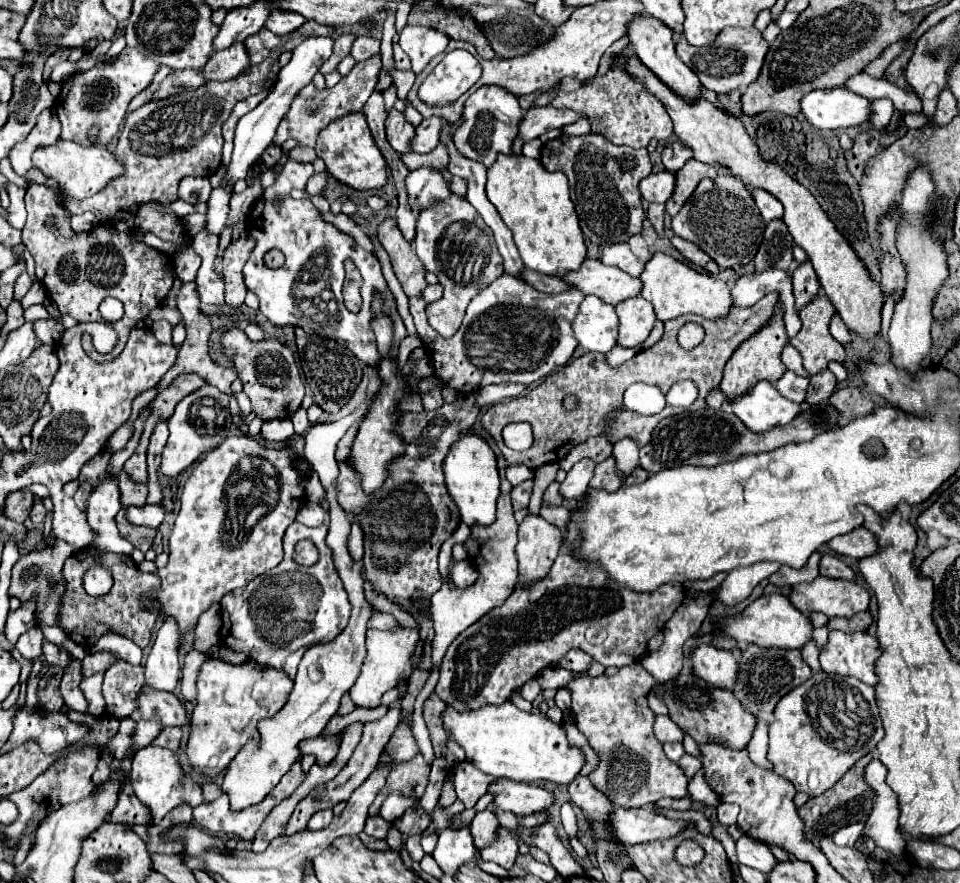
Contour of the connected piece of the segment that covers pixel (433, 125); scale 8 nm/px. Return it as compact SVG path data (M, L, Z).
M437 116L423 120L421 126L417 128L417 136L413 138L413 152L419 152L419 154L431 152L439 144L443 124L445 124L445 120L437 118Z

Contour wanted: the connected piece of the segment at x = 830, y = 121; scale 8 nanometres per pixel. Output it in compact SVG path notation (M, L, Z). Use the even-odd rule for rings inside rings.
M845 86L815 90L801 100L801 112L819 130L839 130L865 124L871 118L871 102Z

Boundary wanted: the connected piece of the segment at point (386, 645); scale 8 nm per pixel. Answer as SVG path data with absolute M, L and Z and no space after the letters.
M399 626L397 630L367 630L367 656L363 660L361 672L353 688L349 690L349 696L357 708L377 708L381 706L381 696L397 688L401 680L411 676L413 670L413 654L419 644L419 628L405 628Z

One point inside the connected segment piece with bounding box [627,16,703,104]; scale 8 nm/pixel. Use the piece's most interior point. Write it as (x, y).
(653, 43)

